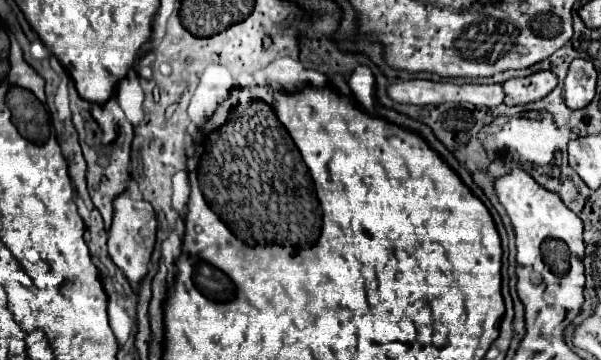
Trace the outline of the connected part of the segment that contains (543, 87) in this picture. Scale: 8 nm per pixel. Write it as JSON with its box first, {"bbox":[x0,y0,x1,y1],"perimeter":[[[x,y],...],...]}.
{"bbox":[503,72,557,104],"perimeter":[[[535,72],[527,78],[511,78],[503,84],[505,104],[529,104],[545,98],[557,86],[557,76],[553,72]]]}

